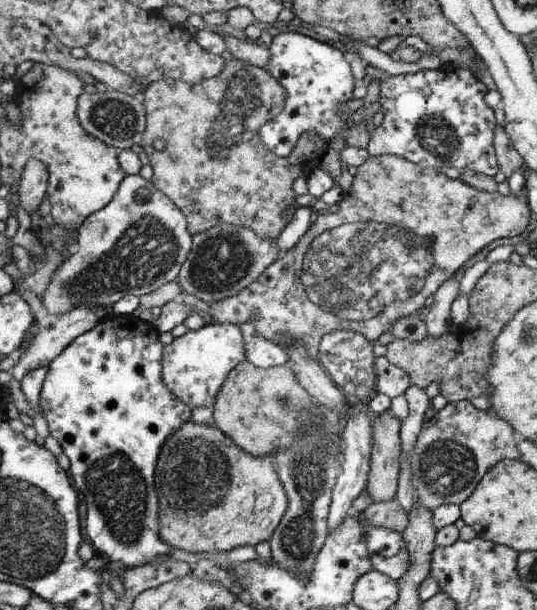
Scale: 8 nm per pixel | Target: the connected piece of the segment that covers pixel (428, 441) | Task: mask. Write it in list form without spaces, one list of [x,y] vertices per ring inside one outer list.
[[[469,400],[449,402],[438,411],[435,425],[423,428],[418,435],[410,466],[413,470],[412,484],[417,490],[419,500],[433,511],[441,504],[461,505],[475,491],[483,476],[504,459],[519,460],[521,457],[517,443],[518,435],[505,420],[489,411],[478,410]]]

